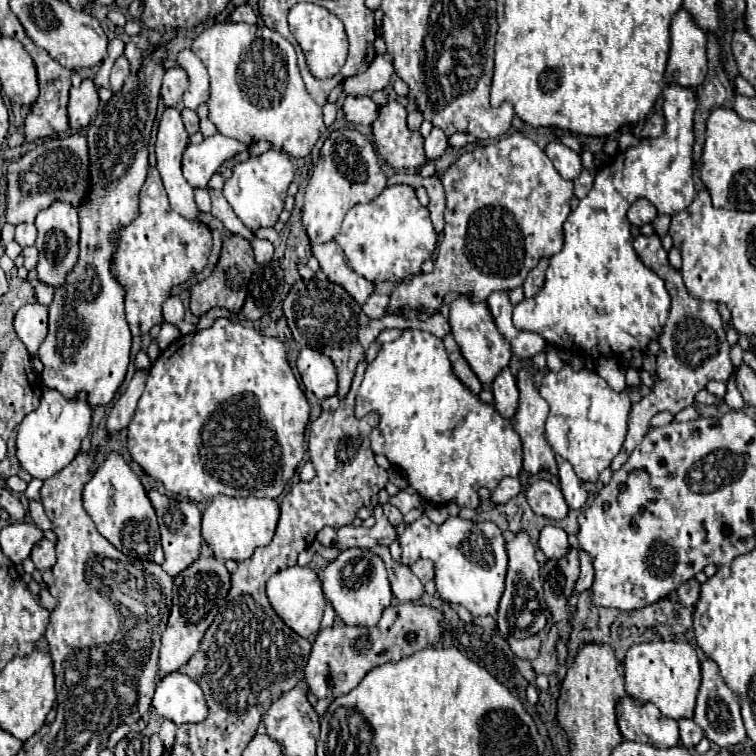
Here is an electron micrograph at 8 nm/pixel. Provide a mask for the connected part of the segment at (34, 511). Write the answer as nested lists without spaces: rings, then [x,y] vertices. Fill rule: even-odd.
[[[30,501],[28,511],[30,511],[34,523],[38,523],[44,531],[52,531],[52,523],[50,523],[50,519],[46,517],[46,513],[44,513],[44,509],[42,509],[42,505],[40,505],[38,501]]]

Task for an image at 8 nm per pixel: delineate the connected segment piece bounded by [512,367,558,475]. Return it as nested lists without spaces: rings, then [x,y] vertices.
[[[522,367],[516,375],[516,383],[518,383],[520,399],[518,399],[518,409],[512,417],[512,427],[520,435],[520,441],[524,447],[524,467],[522,469],[530,475],[536,475],[540,469],[548,469],[552,475],[558,475],[554,451],[550,449],[550,445],[544,439],[544,423],[546,423],[550,409],[548,409],[548,403],[540,397],[538,389],[534,387],[534,371],[530,367]]]

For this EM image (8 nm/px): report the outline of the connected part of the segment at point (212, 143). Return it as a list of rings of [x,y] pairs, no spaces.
[[[212,135],[206,137],[200,145],[190,143],[184,151],[182,157],[182,171],[186,181],[196,189],[196,187],[206,187],[210,177],[218,171],[218,167],[234,157],[236,153],[244,151],[246,147],[238,143],[236,139],[230,139],[226,135]]]

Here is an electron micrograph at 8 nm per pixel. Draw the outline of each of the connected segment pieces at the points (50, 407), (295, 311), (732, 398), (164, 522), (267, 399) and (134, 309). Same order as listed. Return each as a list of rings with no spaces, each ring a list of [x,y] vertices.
[[[48,389],[42,399],[40,407],[24,417],[24,421],[18,427],[18,439],[16,439],[16,455],[20,465],[36,479],[48,479],[66,465],[72,463],[72,459],[78,455],[82,441],[86,439],[90,425],[92,425],[92,407],[88,403],[88,393],[80,391],[74,399],[66,399],[60,391]]]
[[[318,273],[310,281],[302,281],[302,279],[296,281],[282,305],[284,305],[284,315],[294,341],[300,347],[306,345],[306,347],[318,349],[334,361],[338,371],[338,397],[344,397],[344,393],[348,393],[356,365],[362,361],[364,351],[378,337],[382,329],[392,329],[392,327],[424,329],[436,337],[446,337],[450,333],[450,321],[444,319],[440,313],[434,313],[432,317],[428,317],[426,323],[420,319],[406,319],[402,315],[400,317],[386,315],[382,319],[370,319],[362,313],[360,305],[350,297],[350,293],[344,287],[330,283],[326,277],[320,277],[320,275],[322,273]]]
[[[734,377],[728,381],[728,393],[724,395],[724,403],[726,403],[728,407],[732,407],[732,409],[742,409],[742,405],[744,405],[744,401],[742,401],[742,397],[740,397],[740,391],[736,389]]]
[[[154,489],[148,491],[148,497],[156,509],[158,523],[160,523],[160,537],[162,537],[162,549],[164,549],[164,563],[162,569],[170,575],[176,577],[180,571],[190,567],[202,551],[202,535],[200,535],[200,511],[192,501],[178,501],[170,499]]]
[[[216,319],[216,323],[210,329],[196,331],[192,335],[182,335],[166,351],[162,351],[160,357],[154,361],[154,365],[148,373],[146,389],[138,401],[134,417],[128,423],[128,453],[152,479],[158,479],[166,487],[166,491],[188,497],[192,501],[210,503],[216,497],[216,493],[222,493],[228,497],[276,499],[286,489],[288,481],[296,473],[298,463],[304,457],[304,431],[308,425],[308,417],[310,417],[310,405],[288,365],[282,341],[276,337],[264,337],[250,327],[232,323],[230,319]]]
[[[150,167],[144,189],[140,191],[140,217],[132,225],[128,225],[120,231],[118,251],[114,257],[114,273],[126,289],[126,299],[124,299],[126,301],[126,321],[128,321],[134,337],[146,335],[154,325],[164,323],[162,303],[170,297],[170,289],[188,281],[192,275],[198,275],[208,261],[210,249],[212,249],[212,233],[210,233],[208,225],[192,225],[192,221],[186,221],[184,217],[174,213],[170,209],[160,173],[156,171],[156,167]]]

